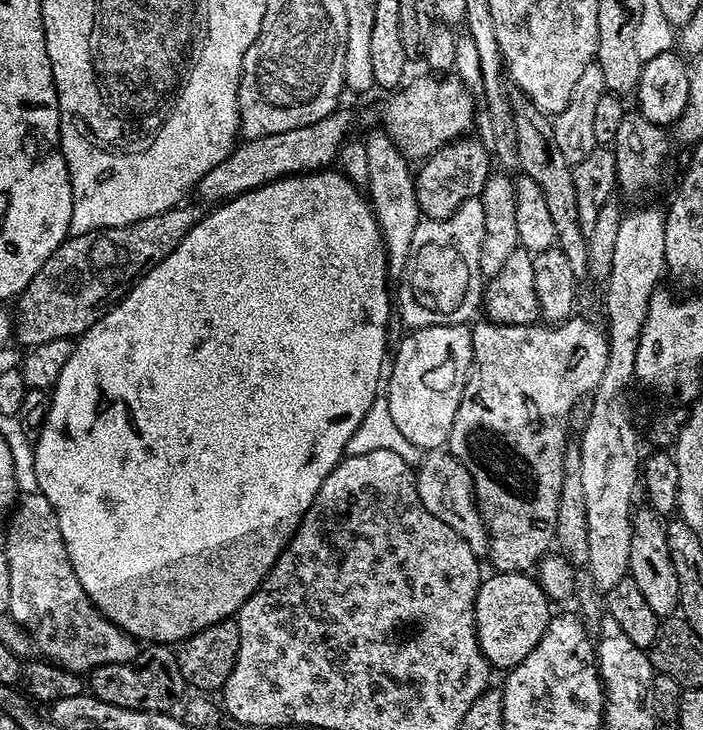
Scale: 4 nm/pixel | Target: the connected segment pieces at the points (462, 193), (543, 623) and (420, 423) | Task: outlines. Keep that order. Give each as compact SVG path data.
M467 139L451 140L449 144L443 144L433 156L427 157L419 165L420 172L418 168L414 176L416 202L427 219L441 220L454 214L454 210L458 210L462 202L477 199L488 181L490 152L485 141L483 144L480 140Z
M494 572L481 581L475 598L476 637L493 668L511 670L538 644L552 617L551 601L539 581L521 572Z
M439 324L413 328L404 335L408 336L401 338L386 376L390 418L394 418L394 426L398 426L406 442L421 450L440 450L448 443L454 416L473 367L472 330L468 324Z

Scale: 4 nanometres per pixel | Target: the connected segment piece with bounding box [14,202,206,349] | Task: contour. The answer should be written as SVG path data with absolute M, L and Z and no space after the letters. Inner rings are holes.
M189 202L181 203L175 208L154 214L150 218L142 218L130 226L118 226L117 228L102 228L99 232L87 232L81 236L69 235L46 258L42 270L34 274L32 281L26 286L26 290L20 293L14 307L14 340L17 345L25 349L34 346L42 346L46 342L55 340L72 340L84 335L94 322L98 322L111 305L119 304L124 295L136 285L141 276L145 276L158 262L162 262L176 249L190 234L190 230L199 220L203 220L205 209L195 208Z

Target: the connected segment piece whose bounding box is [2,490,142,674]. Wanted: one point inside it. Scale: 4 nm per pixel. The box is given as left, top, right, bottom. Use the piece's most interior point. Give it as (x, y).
(46, 600)

